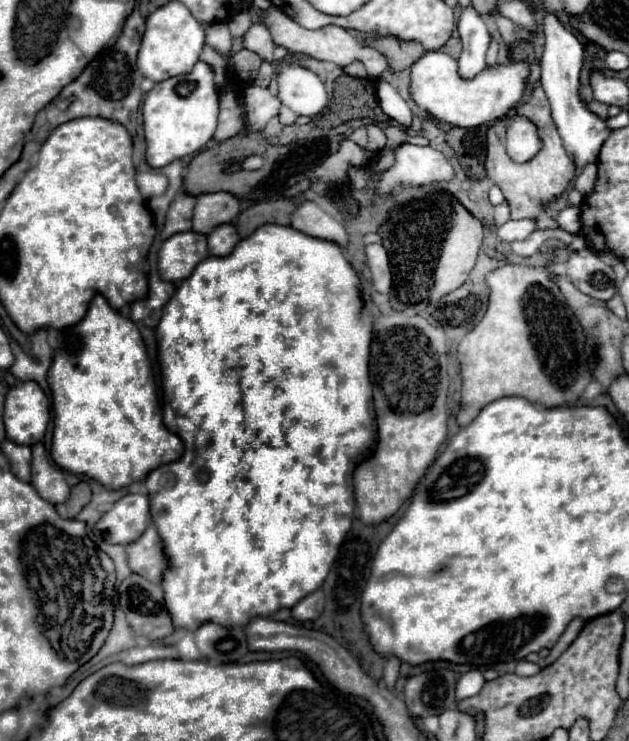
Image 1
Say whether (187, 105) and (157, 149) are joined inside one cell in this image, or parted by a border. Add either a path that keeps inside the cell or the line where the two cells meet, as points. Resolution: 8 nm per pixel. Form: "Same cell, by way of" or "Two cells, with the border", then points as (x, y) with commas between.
Same cell, by way of (179, 126)

